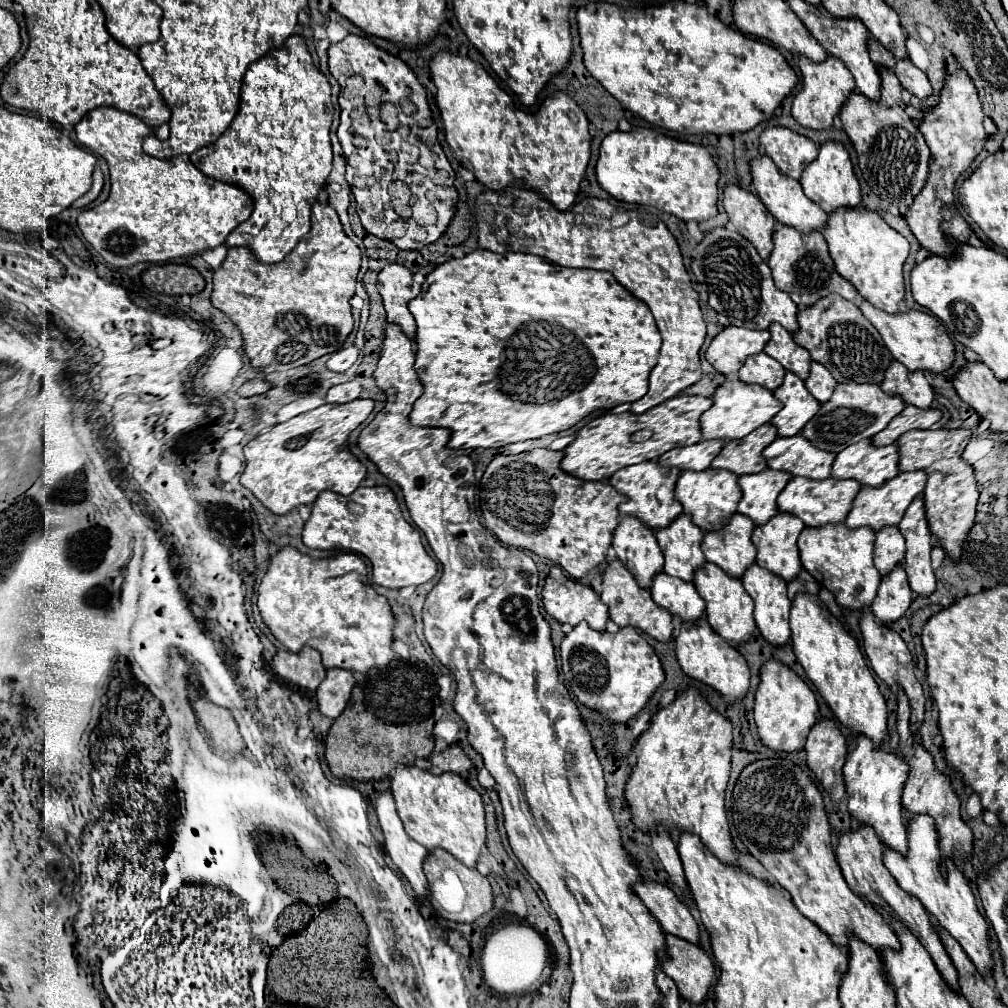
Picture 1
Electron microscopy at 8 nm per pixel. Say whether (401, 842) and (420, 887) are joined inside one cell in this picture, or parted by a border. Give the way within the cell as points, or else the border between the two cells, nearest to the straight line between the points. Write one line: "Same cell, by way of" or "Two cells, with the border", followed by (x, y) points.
Same cell, by way of (409, 871)

